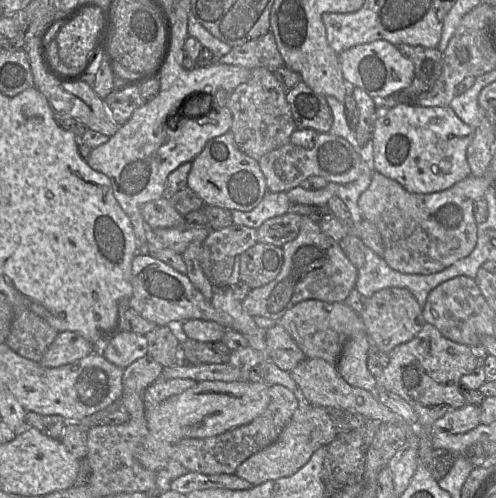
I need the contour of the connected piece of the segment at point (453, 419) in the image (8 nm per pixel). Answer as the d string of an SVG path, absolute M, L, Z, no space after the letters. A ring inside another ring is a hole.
M466 403L464 406L450 411L433 423L433 435L437 432L459 434L470 431L480 424L480 405Z

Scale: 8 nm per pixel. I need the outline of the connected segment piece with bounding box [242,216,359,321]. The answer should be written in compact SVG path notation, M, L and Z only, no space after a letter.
M302 216L298 236L283 247L283 265L279 275L270 283L251 289L242 301L252 317L260 316L279 321L293 306L304 300L345 303L355 289L359 270L352 264L341 243L325 235L318 222Z

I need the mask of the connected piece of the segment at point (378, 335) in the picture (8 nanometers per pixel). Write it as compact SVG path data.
M391 287L365 298L361 317L365 325L365 333L372 345L390 354L397 346L411 341L426 324L423 308L415 296L406 288Z

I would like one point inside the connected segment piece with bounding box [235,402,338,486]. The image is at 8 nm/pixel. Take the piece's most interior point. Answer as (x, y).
(310, 427)

